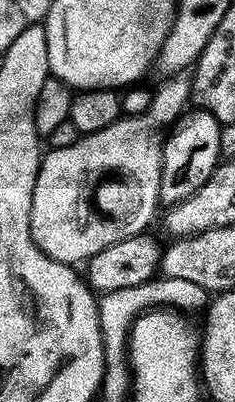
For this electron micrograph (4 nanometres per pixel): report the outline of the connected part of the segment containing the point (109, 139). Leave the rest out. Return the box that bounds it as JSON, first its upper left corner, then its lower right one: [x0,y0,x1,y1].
[31,75,191,265]

